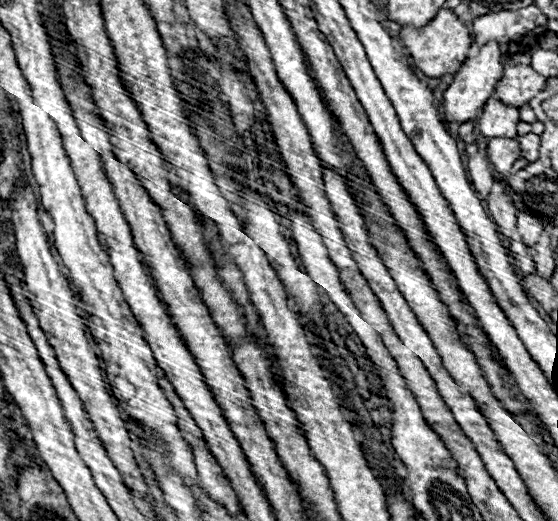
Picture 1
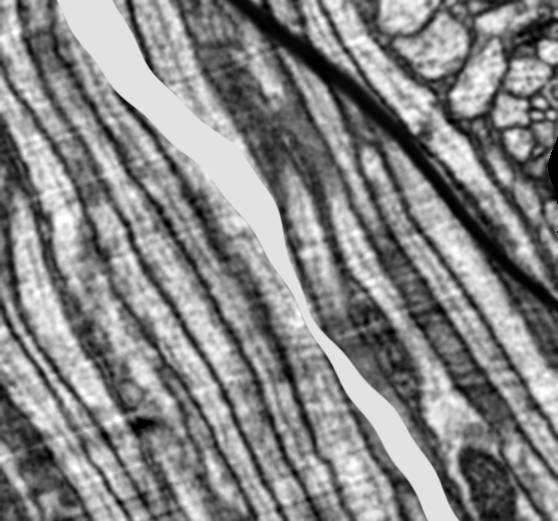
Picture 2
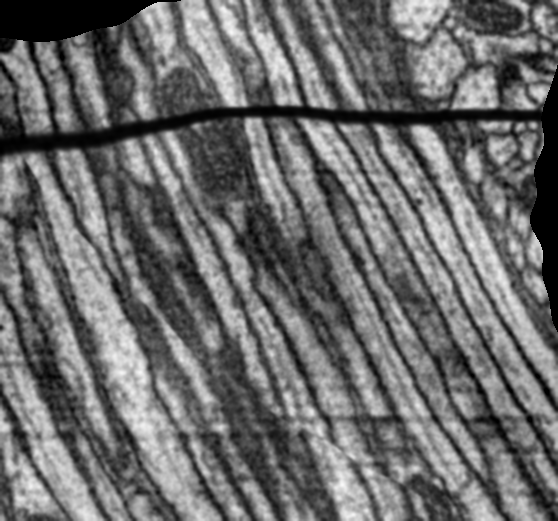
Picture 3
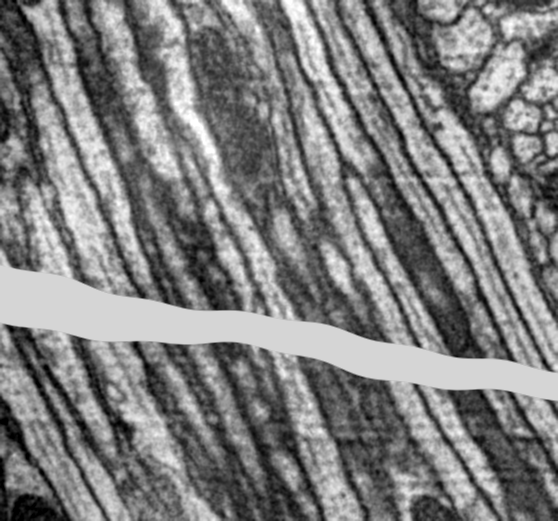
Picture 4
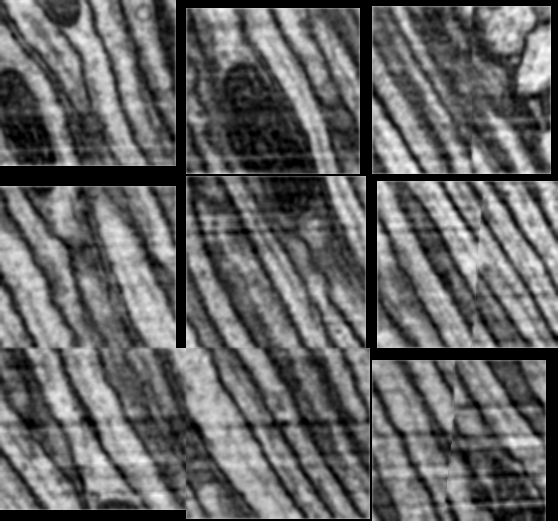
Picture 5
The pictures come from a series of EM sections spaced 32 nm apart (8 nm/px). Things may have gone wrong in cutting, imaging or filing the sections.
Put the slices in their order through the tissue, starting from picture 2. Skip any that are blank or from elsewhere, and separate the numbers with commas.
2, 1, 4, 3, 5

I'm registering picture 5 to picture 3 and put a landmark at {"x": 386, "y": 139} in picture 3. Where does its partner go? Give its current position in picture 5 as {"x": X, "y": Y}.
{"x": 458, "y": 158}

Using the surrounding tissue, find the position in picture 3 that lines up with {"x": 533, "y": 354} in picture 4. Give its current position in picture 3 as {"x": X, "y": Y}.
{"x": 515, "y": 356}

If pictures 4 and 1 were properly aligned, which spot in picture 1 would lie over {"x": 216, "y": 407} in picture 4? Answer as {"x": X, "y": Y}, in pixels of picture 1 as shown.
{"x": 226, "y": 402}

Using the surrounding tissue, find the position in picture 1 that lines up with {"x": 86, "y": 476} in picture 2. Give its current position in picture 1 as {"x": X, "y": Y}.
{"x": 71, "y": 469}

